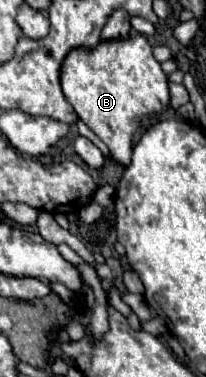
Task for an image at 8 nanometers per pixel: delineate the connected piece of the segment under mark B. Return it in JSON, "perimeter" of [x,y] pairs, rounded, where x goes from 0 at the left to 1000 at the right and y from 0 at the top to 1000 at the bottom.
{"perimeter":[[[694,90],[607,106],[490,106],[461,127],[354,127],[296,175],[296,233],[374,308],[519,382],[539,414],[617,440],[636,430],[636,361],[675,318],[820,281],[811,202],[733,143]]]}

